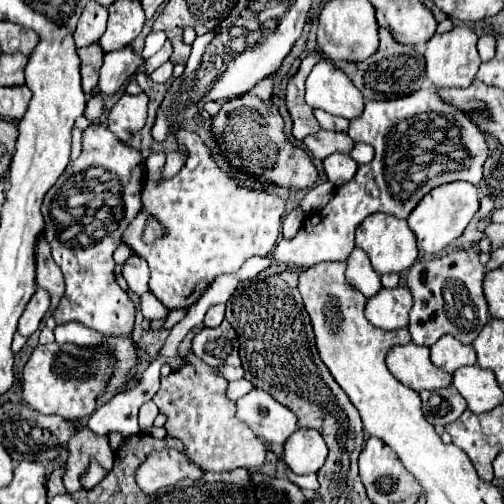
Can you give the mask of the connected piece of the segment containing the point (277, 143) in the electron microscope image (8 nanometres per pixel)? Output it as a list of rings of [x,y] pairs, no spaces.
[[[272,78],[264,80],[260,86],[252,88],[252,92],[232,98],[222,104],[218,116],[212,120],[212,130],[218,146],[228,156],[230,164],[242,168],[248,174],[254,174],[262,180],[276,182],[292,188],[310,188],[318,176],[310,154],[294,144],[282,134],[282,118],[278,108],[270,104],[272,96]]]

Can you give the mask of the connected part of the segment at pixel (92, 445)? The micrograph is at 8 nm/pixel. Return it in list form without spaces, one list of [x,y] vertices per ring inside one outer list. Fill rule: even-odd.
[[[78,428],[78,432],[68,443],[68,452],[68,470],[64,474],[64,486],[68,488],[68,492],[84,488],[82,476],[86,474],[91,458],[96,459],[104,470],[110,470],[114,462],[114,452],[110,450],[106,436],[96,436],[88,428]]]

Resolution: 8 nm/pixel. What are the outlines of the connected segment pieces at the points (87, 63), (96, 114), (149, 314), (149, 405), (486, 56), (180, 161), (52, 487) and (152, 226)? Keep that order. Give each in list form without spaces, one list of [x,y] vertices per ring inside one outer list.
[[[90,44],[84,48],[78,48],[78,56],[82,60],[80,72],[82,72],[82,90],[86,94],[92,94],[92,90],[98,86],[98,72],[102,68],[102,56],[104,50],[100,44]]]
[[[96,90],[96,92],[92,94],[92,98],[88,100],[88,106],[86,106],[86,110],[84,110],[84,116],[86,116],[90,122],[96,122],[96,120],[100,120],[102,114],[104,114],[104,96],[102,96],[100,90]]]
[[[146,292],[140,296],[140,308],[144,310],[144,318],[146,320],[160,320],[160,318],[166,318],[166,314],[162,314],[162,306],[158,302],[157,298],[151,293]]]
[[[146,402],[140,406],[138,420],[140,420],[140,432],[142,434],[150,434],[150,428],[152,428],[152,422],[156,416],[158,416],[158,406],[154,402]]]
[[[480,34],[476,48],[482,60],[490,60],[494,56],[494,38],[490,34]]]
[[[174,150],[166,156],[166,168],[164,168],[164,176],[174,176],[184,164],[186,164],[186,152],[180,152],[180,150]]]
[[[58,466],[58,468],[50,474],[46,488],[48,488],[48,502],[50,502],[56,494],[62,492],[62,466]]]
[[[150,218],[148,222],[146,222],[146,228],[144,228],[144,242],[146,244],[154,244],[156,240],[160,240],[160,238],[164,238],[164,226],[158,222],[158,218]]]

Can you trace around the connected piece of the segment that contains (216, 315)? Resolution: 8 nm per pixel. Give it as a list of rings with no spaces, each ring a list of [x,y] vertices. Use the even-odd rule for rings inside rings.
[[[214,304],[208,308],[206,316],[204,316],[204,326],[218,326],[224,320],[224,304]]]

